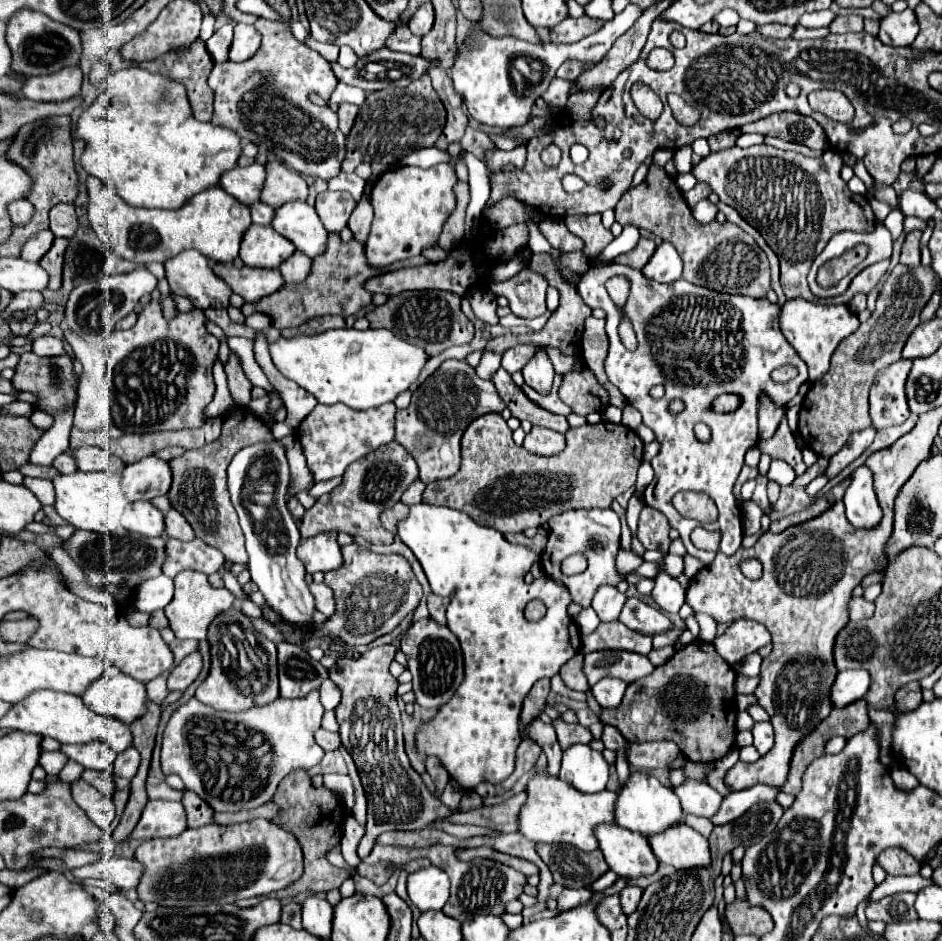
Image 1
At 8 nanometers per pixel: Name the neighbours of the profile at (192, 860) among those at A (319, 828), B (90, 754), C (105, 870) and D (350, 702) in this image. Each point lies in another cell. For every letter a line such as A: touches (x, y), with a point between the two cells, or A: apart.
A: touches (301, 850)
B: apart
C: touches (143, 871)
D: apart

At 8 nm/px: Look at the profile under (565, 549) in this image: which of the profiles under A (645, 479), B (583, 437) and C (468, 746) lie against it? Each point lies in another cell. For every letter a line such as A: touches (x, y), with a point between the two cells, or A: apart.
A: apart
B: touches (577, 509)
C: touches (569, 591)

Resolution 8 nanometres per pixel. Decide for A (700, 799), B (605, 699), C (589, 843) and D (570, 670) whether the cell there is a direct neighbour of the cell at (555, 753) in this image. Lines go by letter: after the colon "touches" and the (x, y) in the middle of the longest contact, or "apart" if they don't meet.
A: apart
B: apart
C: touches (551, 776)
D: apart

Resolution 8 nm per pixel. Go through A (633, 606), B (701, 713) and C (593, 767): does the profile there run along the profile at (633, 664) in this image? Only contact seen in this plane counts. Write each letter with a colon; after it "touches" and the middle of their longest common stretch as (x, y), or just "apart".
A: apart
B: touches (642, 676)
C: apart

